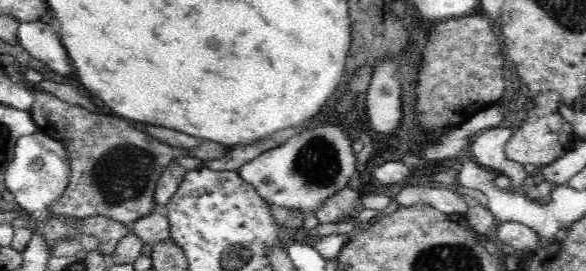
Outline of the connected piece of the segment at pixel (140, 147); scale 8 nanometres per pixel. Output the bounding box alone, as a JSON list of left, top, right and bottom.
[30,90,229,222]

